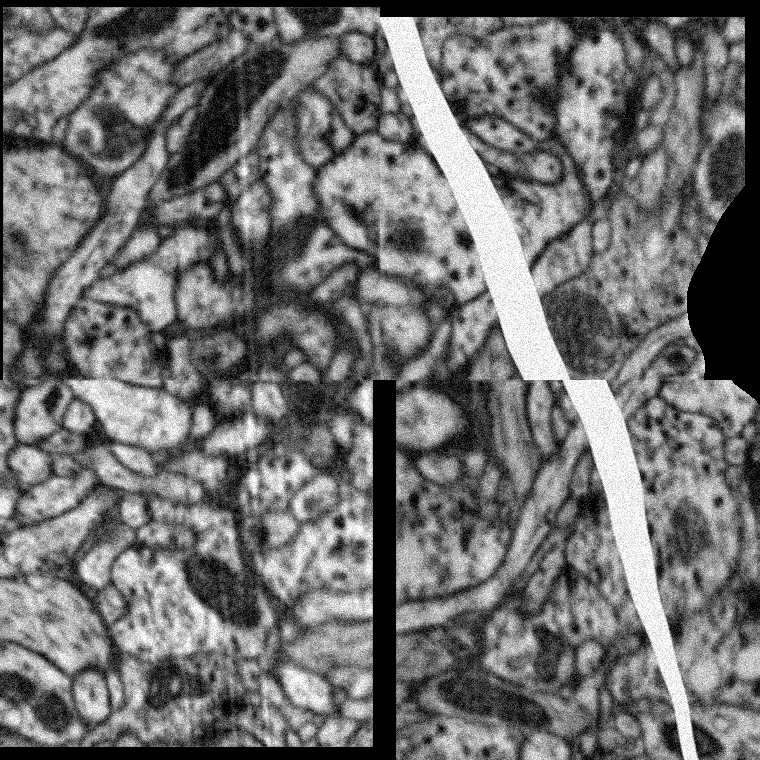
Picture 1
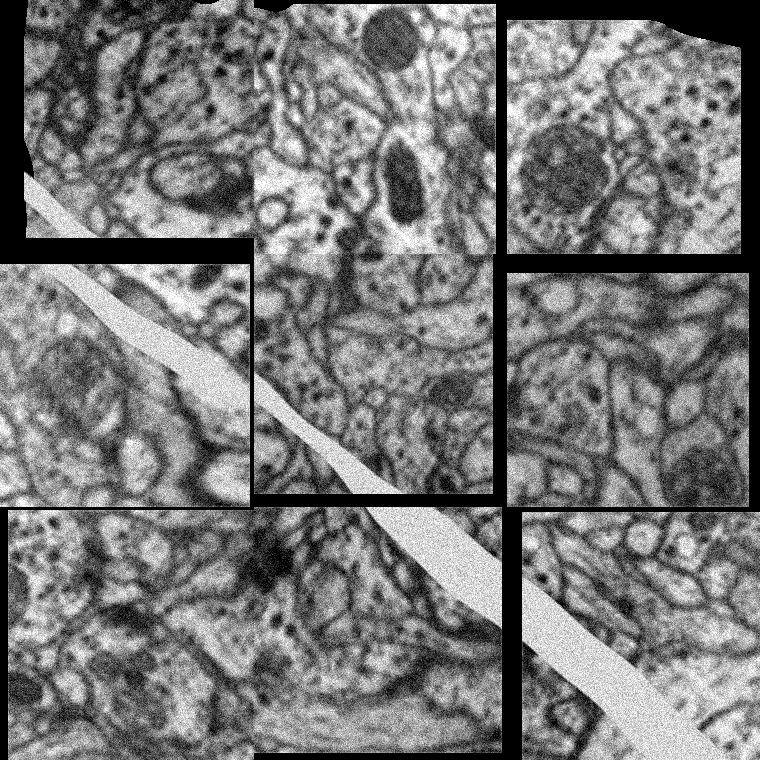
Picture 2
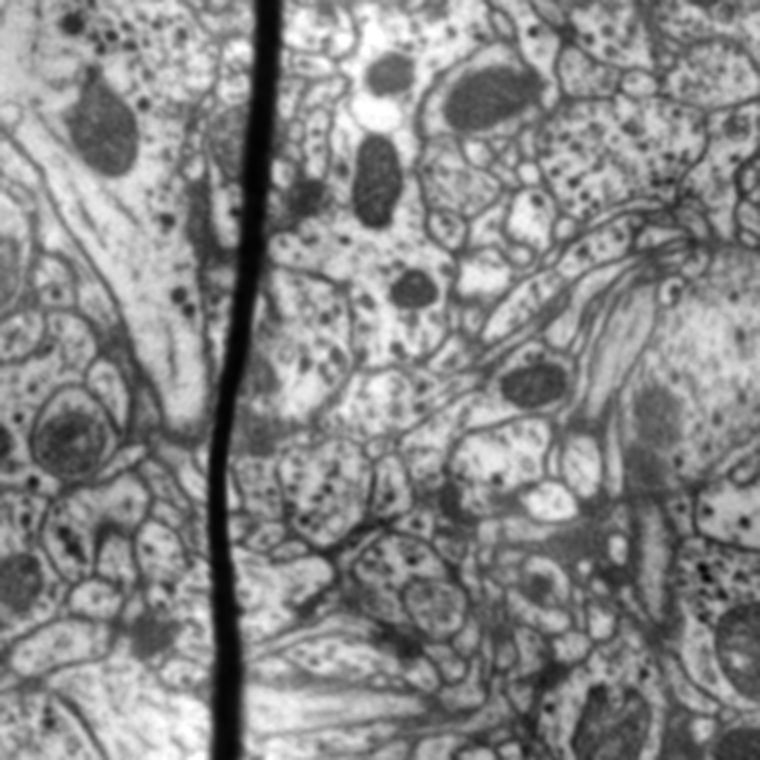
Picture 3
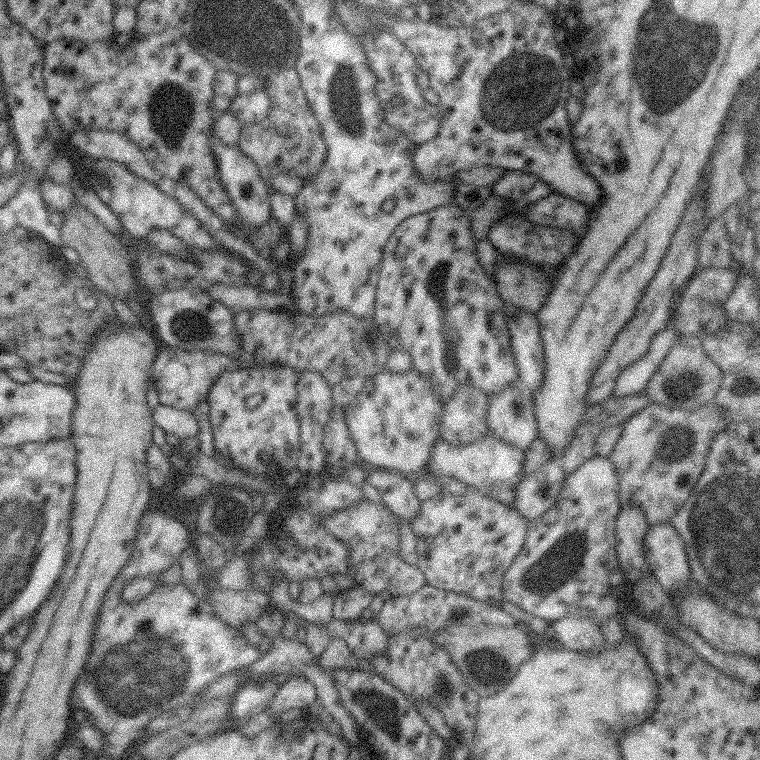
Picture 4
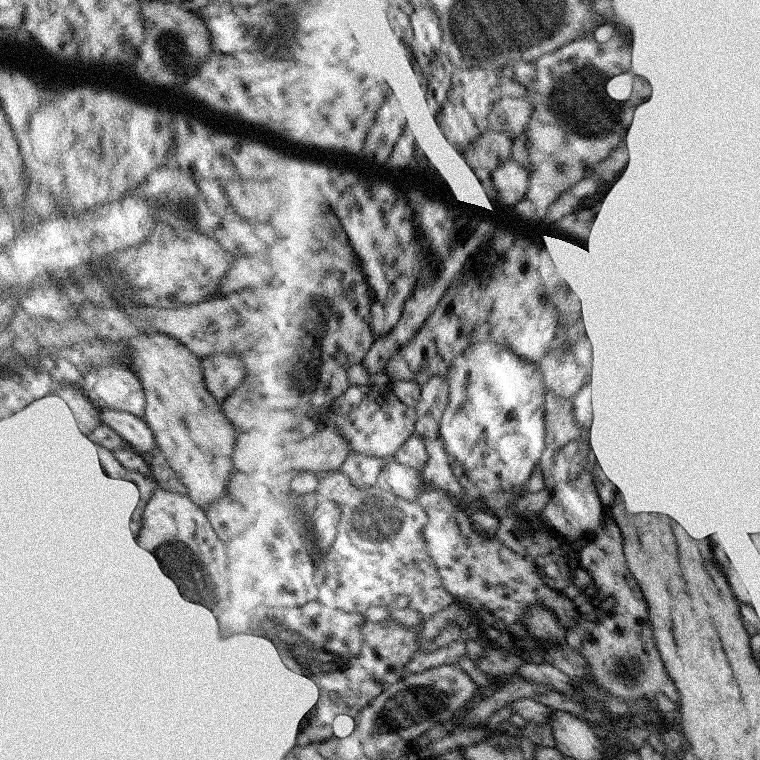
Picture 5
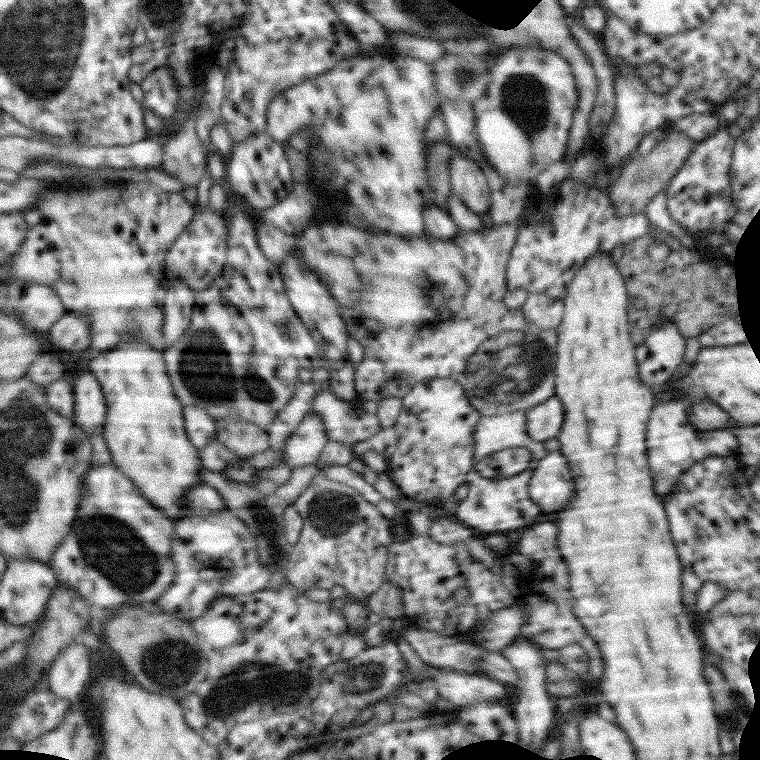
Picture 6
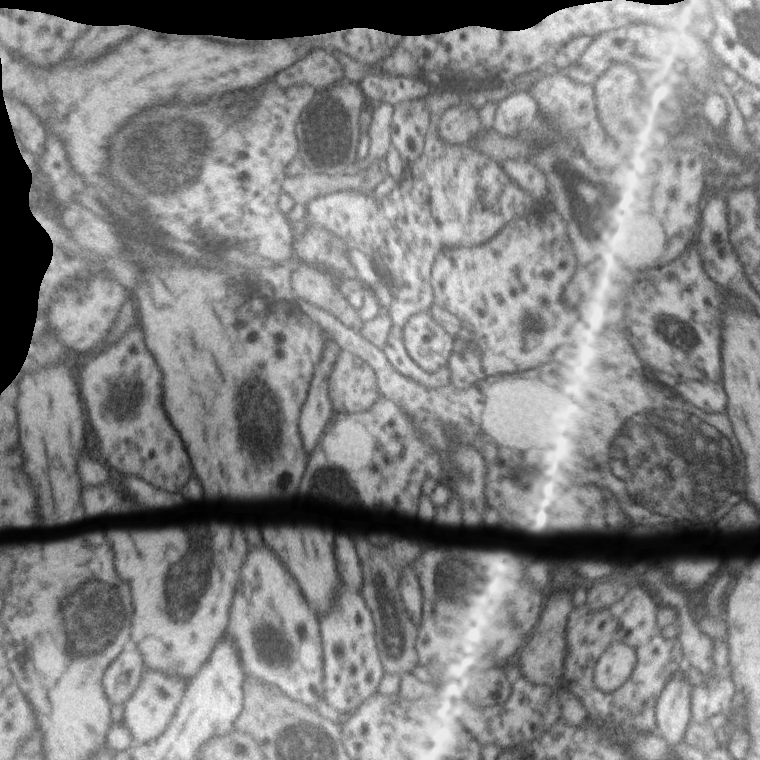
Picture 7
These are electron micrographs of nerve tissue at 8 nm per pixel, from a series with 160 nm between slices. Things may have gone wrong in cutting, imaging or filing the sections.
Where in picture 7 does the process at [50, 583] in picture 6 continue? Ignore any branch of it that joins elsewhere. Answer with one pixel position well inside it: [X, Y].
[149, 715]

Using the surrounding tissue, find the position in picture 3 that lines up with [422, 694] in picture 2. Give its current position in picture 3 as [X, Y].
[285, 675]

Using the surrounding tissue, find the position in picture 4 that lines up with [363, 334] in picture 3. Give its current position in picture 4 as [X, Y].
[375, 266]

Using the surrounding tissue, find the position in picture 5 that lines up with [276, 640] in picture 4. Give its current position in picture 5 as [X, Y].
[503, 641]

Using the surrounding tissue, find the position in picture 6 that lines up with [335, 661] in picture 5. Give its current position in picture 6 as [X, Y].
[281, 637]

